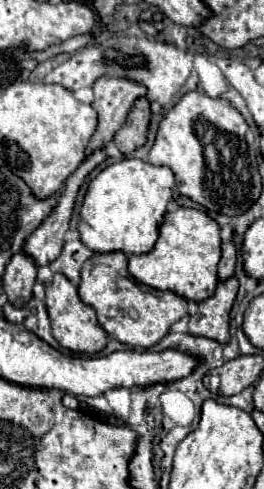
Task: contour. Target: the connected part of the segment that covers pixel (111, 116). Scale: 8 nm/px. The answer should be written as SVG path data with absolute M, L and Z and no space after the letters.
M101 76L95 82L93 92L95 92L93 108L99 114L99 126L91 136L87 154L103 148L107 142L113 140L115 132L125 124L131 104L135 102L135 98L145 96L147 88L129 78Z

